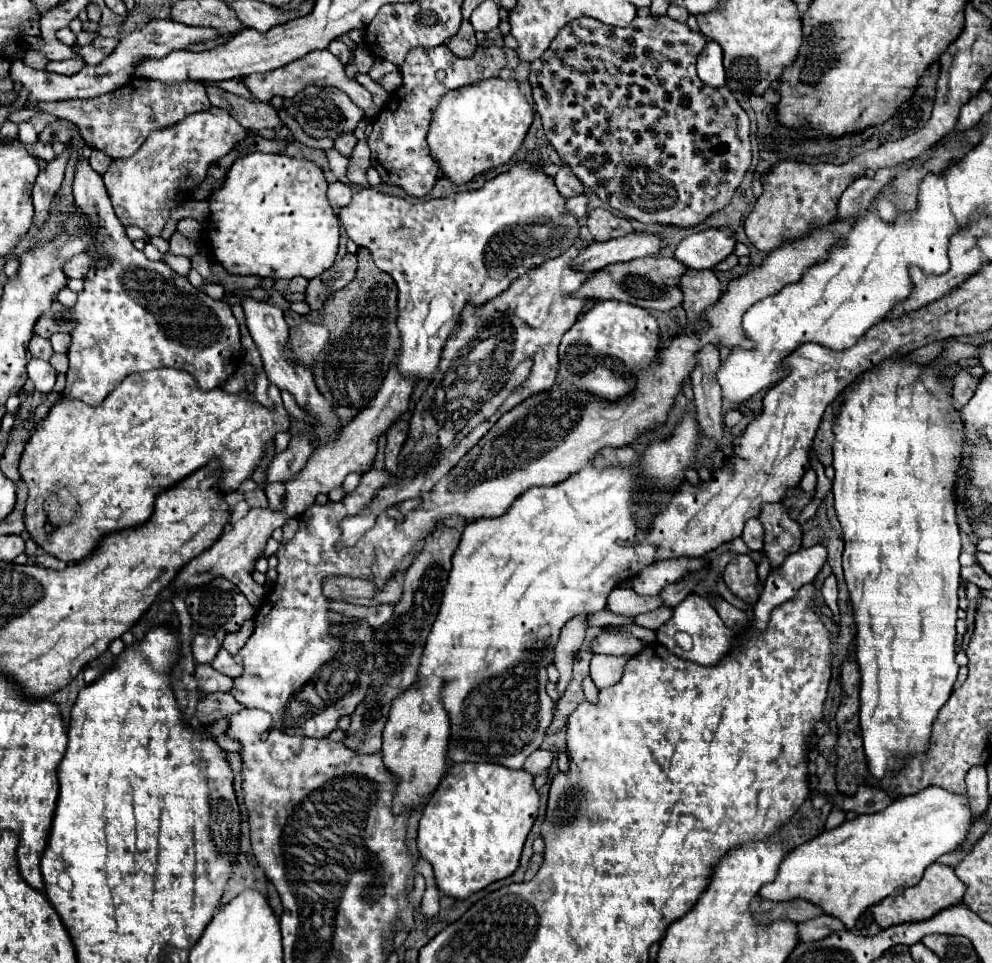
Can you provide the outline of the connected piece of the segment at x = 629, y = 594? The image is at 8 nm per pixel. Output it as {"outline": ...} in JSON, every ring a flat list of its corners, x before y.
{"outline":[[614,587,610,597,608,597,608,611,616,615,626,615,626,617,636,617,640,613,654,611,662,605,658,597,642,597,634,589,628,587]]}

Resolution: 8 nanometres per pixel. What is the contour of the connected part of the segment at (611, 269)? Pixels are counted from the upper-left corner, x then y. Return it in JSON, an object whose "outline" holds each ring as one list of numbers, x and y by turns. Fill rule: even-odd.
{"outline":[[642,257,626,263,612,263,598,273,594,273,582,287,574,293,576,297,586,299,616,299,626,301,630,305,642,309,656,309,656,311,670,311,684,301,684,293,680,289,680,279,686,273,686,265,678,263,674,257]]}

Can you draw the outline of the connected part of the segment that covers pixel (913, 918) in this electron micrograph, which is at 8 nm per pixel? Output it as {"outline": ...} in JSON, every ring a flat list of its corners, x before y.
{"outline":[[932,863,924,871,924,877,920,879,918,885,904,889,900,895,882,899,880,903,870,907,870,913,874,915,876,923,882,929,888,929,888,927,900,925,900,923,918,923,918,921,930,919,932,915,936,915,936,913,940,913,940,911,944,911,948,907,954,907,954,905,962,903,964,893,966,893,966,885,954,875,952,867,942,865,942,863]]}

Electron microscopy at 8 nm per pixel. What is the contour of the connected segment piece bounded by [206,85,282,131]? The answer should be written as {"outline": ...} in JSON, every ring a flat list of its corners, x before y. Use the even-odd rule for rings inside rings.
{"outline":[[206,85,206,91,208,91,212,105,228,109,234,115,234,119,246,129,260,131,260,129,272,129,272,127,282,125,276,109,270,103,244,99,244,97,228,93,216,85]]}

